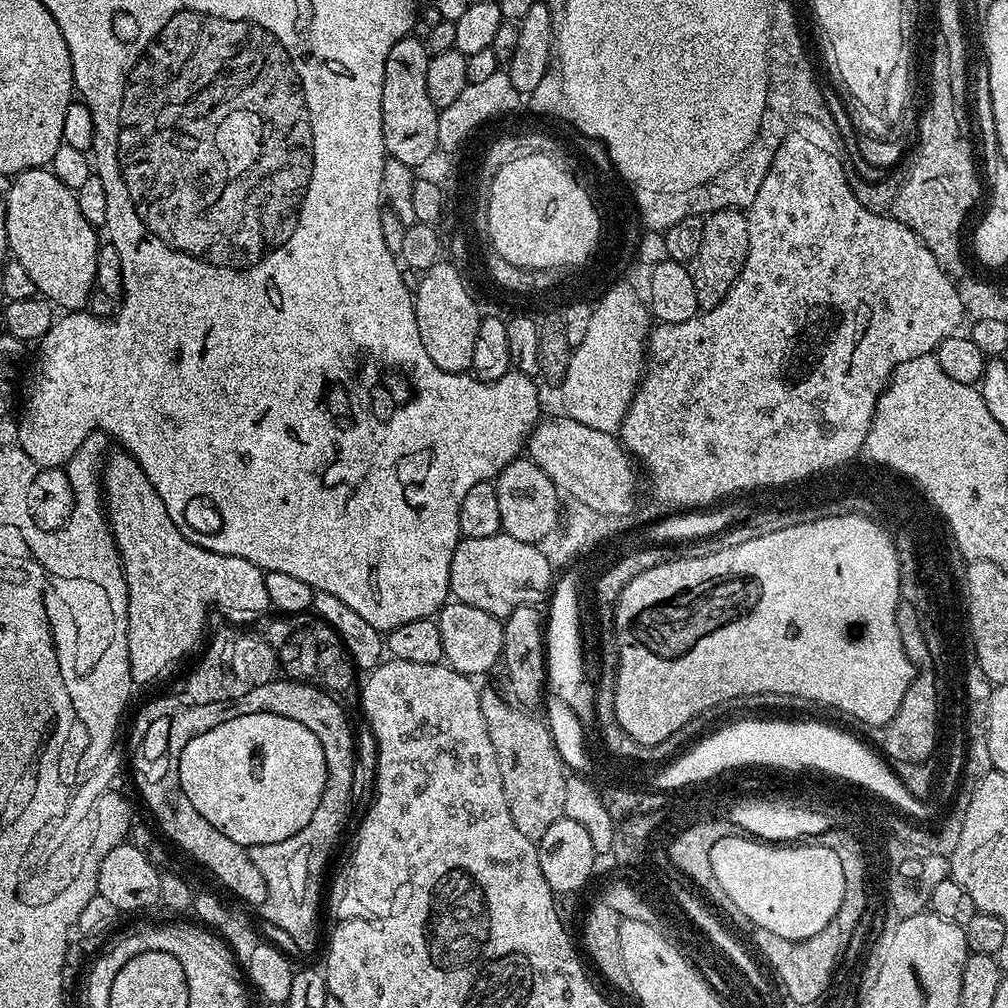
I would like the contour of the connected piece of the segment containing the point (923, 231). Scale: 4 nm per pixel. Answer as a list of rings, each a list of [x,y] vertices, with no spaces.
[[[940,68],[940,80],[936,80],[936,104],[932,104],[932,112],[924,113],[919,125],[918,139],[914,144],[914,152],[916,157],[910,161],[910,178],[906,178],[906,182],[902,186],[902,190],[898,190],[898,198],[892,203],[891,215],[895,216],[898,222],[902,222],[910,230],[914,230],[916,235],[929,250],[934,254],[934,258],[942,266],[942,270],[947,272],[953,278],[960,278],[965,275],[964,269],[964,252],[960,249],[960,235],[964,232],[964,219],[968,216],[968,211],[976,204],[976,199],[980,196],[980,176],[976,173],[976,152],[972,149],[972,131],[973,125],[960,124],[960,107],[956,106],[956,92],[952,92],[952,76],[948,76],[948,72],[944,72],[944,68]]]

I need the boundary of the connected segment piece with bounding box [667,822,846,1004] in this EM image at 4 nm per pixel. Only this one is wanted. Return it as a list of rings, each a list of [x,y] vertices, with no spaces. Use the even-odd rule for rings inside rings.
[[[725,822],[708,824],[707,827],[685,829],[681,837],[670,842],[667,848],[670,862],[685,881],[693,880],[705,893],[700,892],[709,901],[712,899],[732,919],[733,929],[741,928],[752,939],[753,946],[764,955],[765,962],[776,971],[777,978],[784,983],[785,994],[794,1003],[812,1004],[815,1000],[822,999],[824,991],[834,984],[832,975],[835,972],[837,975],[838,965],[844,955],[845,937],[835,930],[825,930],[805,940],[787,940],[778,938],[778,934],[770,934],[770,930],[762,930],[762,926],[750,922],[750,918],[746,918],[746,914],[742,914],[742,910],[738,910],[738,906],[734,906],[734,902],[726,898],[726,890],[718,886],[718,878],[714,878],[714,869],[710,866],[710,850],[714,850],[714,842],[730,836],[731,830],[730,823]]]

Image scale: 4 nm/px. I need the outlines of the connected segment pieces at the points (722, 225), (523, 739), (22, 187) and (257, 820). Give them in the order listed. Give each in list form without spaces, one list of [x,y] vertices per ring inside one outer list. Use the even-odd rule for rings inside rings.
[[[741,209],[718,210],[713,216],[705,219],[702,246],[691,269],[694,294],[698,294],[698,306],[701,310],[718,306],[718,302],[726,298],[726,294],[732,289],[732,284],[740,277],[740,271],[748,257],[749,246],[748,217]]]
[[[492,688],[480,692],[480,705],[494,754],[498,758],[498,770],[502,770],[502,786],[506,790],[514,826],[518,826],[526,838],[537,842],[554,822],[565,817],[568,781],[565,764],[560,760],[547,723],[531,720],[527,711],[521,710],[515,703],[507,704]]]
[[[47,167],[31,168],[25,172],[17,172],[15,176],[11,177],[10,183],[12,184],[8,188],[8,197],[3,201],[6,206],[6,226],[8,234],[8,246],[11,255],[16,259],[19,264],[26,266],[26,274],[30,274],[30,278],[34,278],[34,286],[37,293],[43,299],[51,302],[57,309],[60,310],[84,310],[88,307],[88,296],[94,289],[96,282],[96,259],[100,253],[100,246],[102,243],[101,237],[96,237],[97,229],[85,218],[82,214],[82,210],[78,208],[78,202],[76,201],[76,193],[71,188],[67,188],[62,182],[58,182],[58,178]]]
[[[272,713],[243,715],[208,733],[198,734],[184,748],[180,758],[180,779],[194,802],[194,810],[210,822],[213,833],[230,838],[230,842],[238,842],[249,850],[259,844],[282,842],[307,828],[318,810],[326,778],[322,742],[318,742],[302,722]]]

